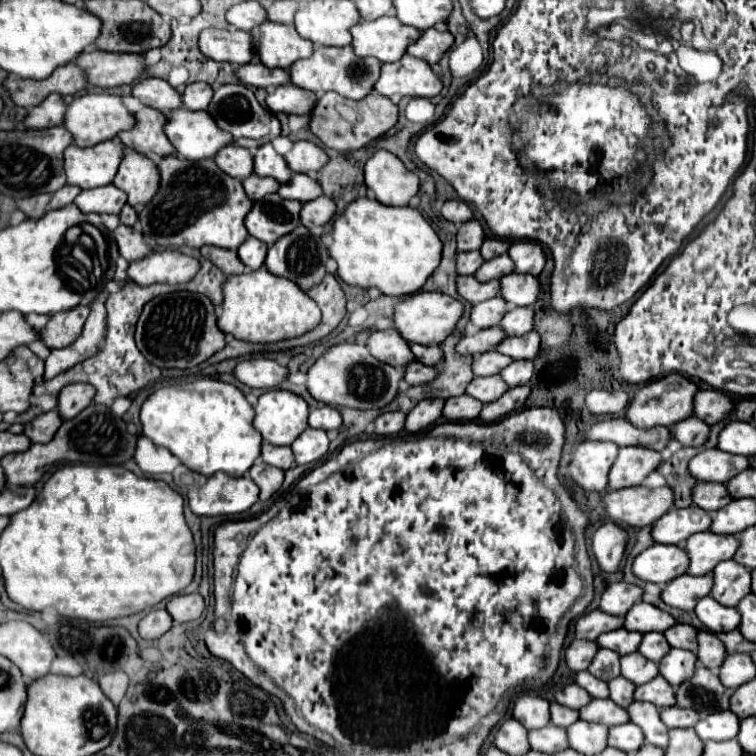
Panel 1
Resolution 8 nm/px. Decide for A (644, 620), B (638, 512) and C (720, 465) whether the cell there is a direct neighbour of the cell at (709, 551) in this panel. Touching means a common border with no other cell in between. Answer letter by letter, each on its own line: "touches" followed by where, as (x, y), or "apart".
A: apart
B: apart
C: apart

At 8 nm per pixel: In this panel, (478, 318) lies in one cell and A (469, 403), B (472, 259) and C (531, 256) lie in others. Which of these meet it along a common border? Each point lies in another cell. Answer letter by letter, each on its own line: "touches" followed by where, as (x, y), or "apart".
A: apart
B: apart
C: apart

